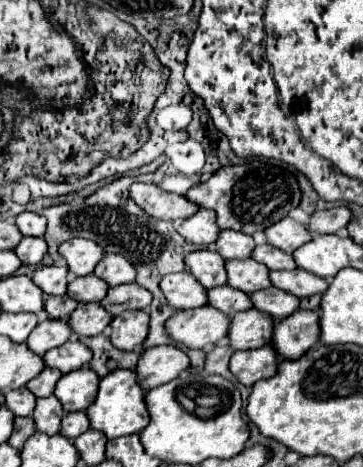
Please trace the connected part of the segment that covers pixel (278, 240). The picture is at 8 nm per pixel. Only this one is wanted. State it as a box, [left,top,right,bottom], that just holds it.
[264,218,310,254]

